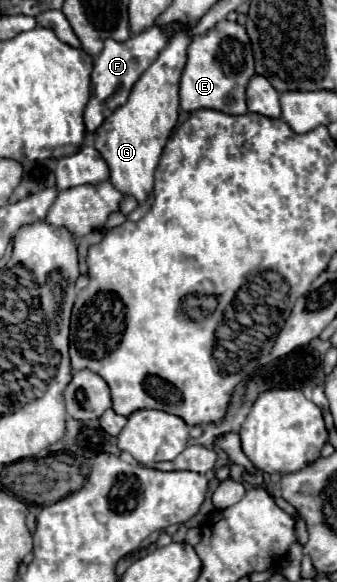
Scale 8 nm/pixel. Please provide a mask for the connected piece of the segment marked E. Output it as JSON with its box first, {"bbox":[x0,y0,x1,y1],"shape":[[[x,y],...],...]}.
{"bbox":[180,20,254,116],"shape":[[[222,20],[188,44],[188,62],[180,78],[180,106],[186,112],[210,108],[234,116],[246,114],[246,84],[252,76],[254,58],[246,30],[236,22]]]}

